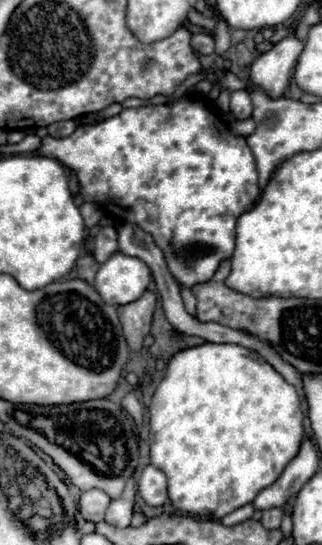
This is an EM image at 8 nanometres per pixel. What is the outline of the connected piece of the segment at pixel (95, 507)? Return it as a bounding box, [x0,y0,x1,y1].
[77,490,111,522]

